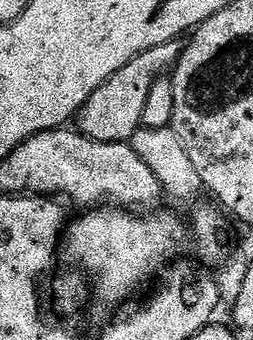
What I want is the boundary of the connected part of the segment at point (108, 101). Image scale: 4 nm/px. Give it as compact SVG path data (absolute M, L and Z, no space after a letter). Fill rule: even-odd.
M179 41L167 42L153 50L142 52L134 60L130 60L110 80L106 80L97 88L78 115L78 129L90 140L99 142L126 142L143 127L143 114L146 112L147 98L156 80L165 72L175 67L182 49ZM165 70L165 72L163 72Z

